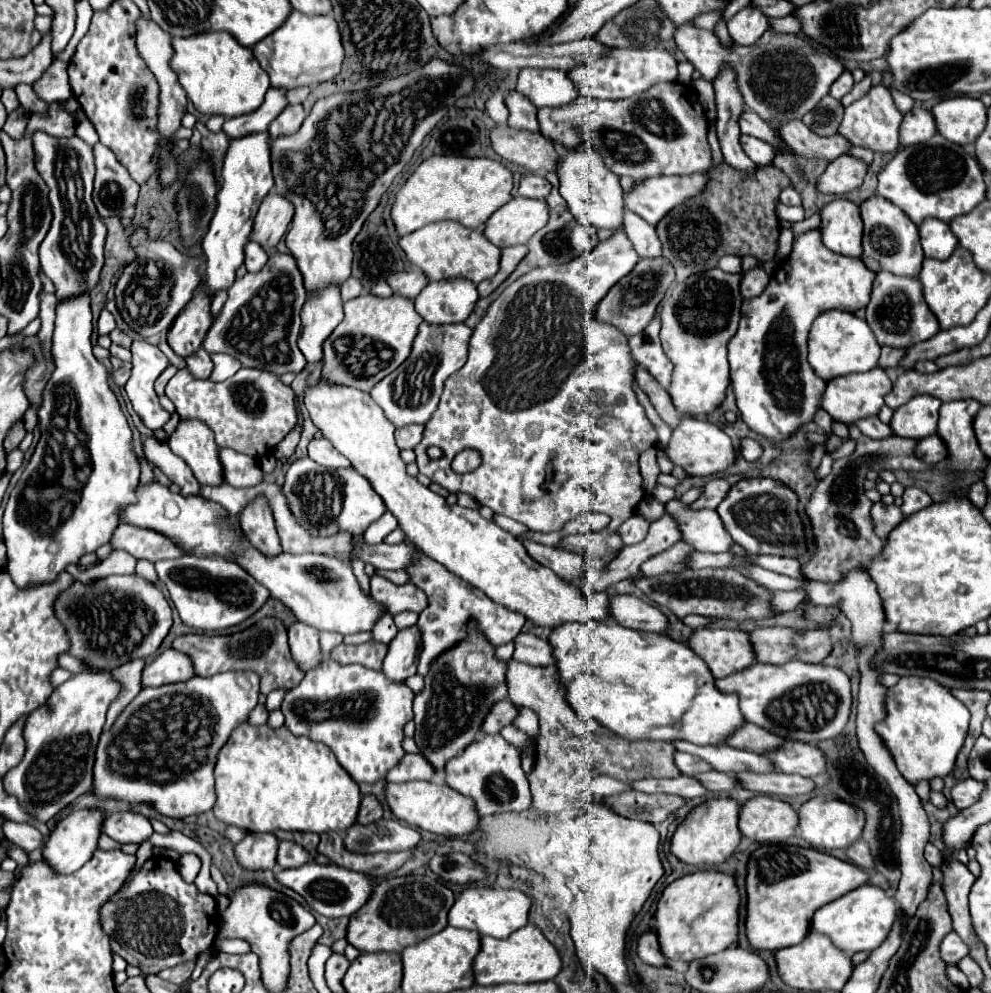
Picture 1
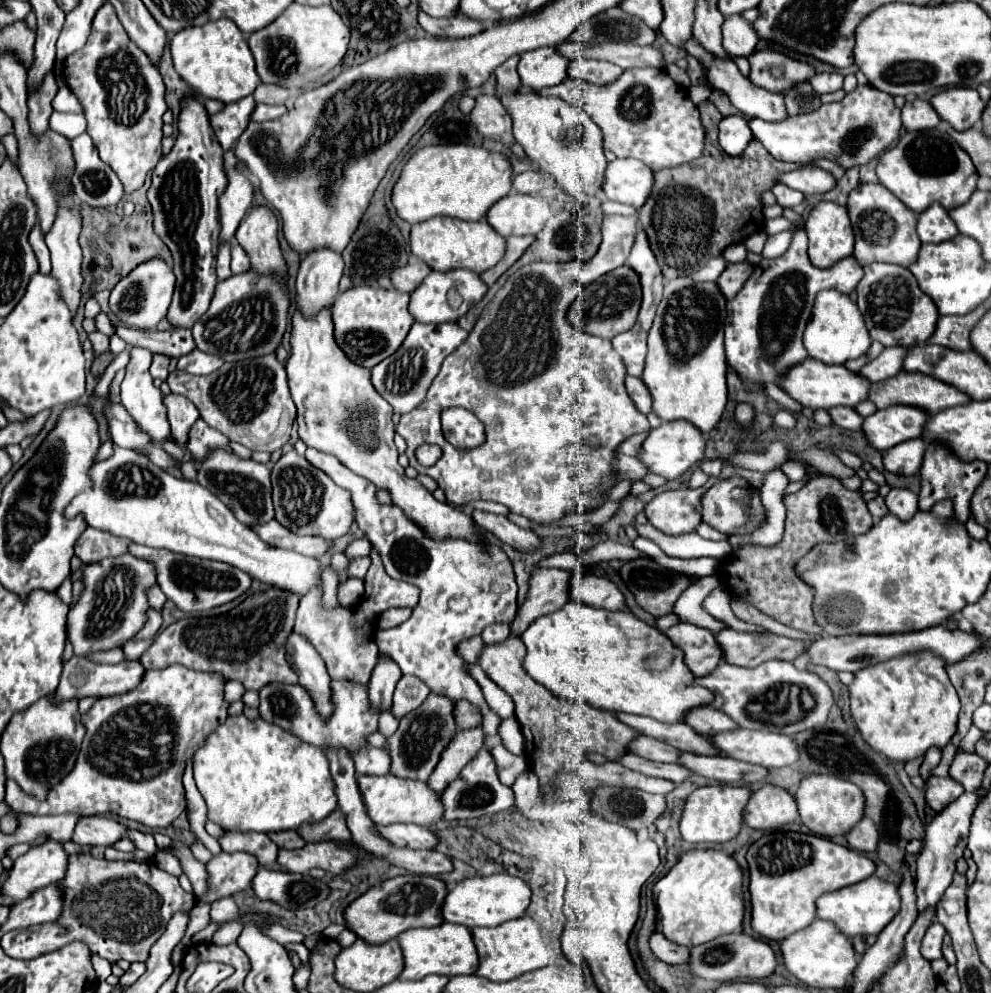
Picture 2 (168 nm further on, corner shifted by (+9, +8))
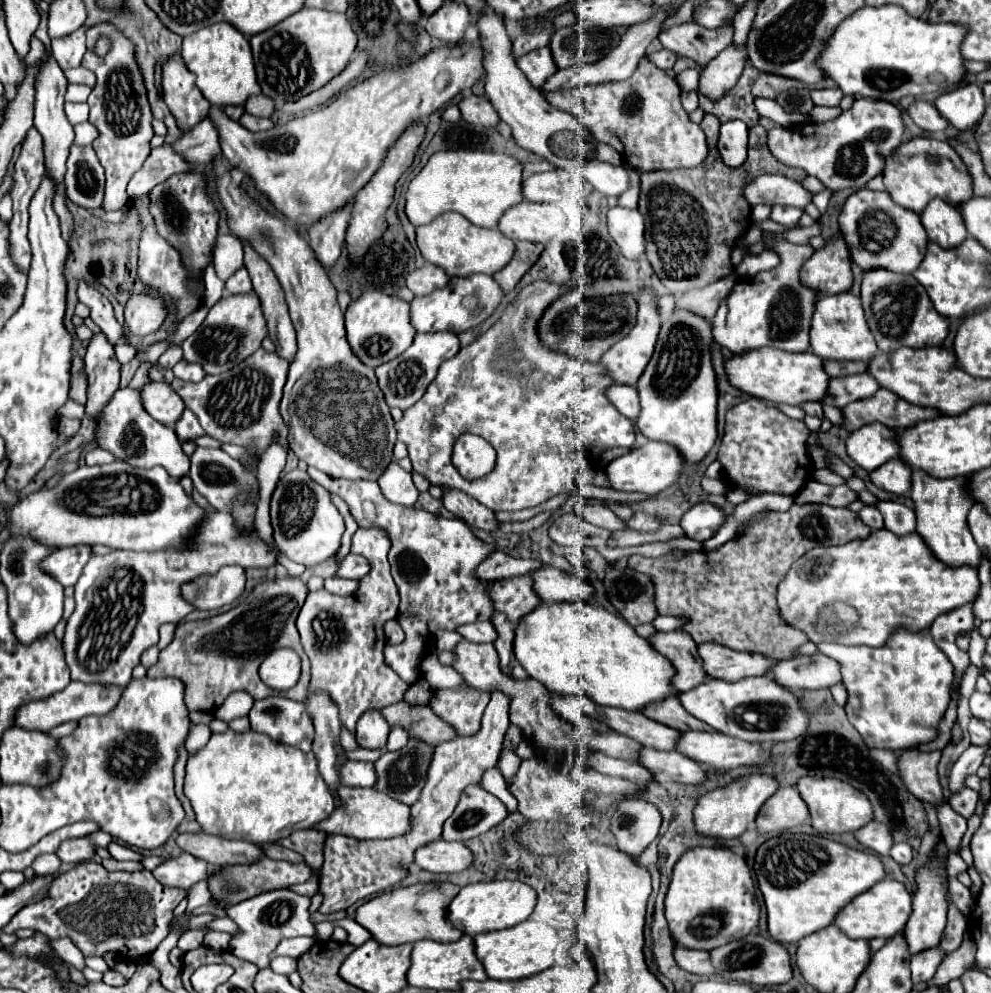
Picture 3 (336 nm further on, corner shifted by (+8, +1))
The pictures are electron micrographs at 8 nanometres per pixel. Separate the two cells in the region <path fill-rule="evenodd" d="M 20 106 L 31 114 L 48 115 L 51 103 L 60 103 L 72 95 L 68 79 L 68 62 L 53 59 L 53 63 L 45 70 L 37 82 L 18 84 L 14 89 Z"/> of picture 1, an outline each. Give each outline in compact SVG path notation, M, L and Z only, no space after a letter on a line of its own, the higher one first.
M53 59L53 63L45 70L43 76L32 84L32 88L40 100L51 103L60 103L72 95L68 79L68 62Z
M25 83L18 84L14 91L17 93L17 98L19 98L20 106L23 106L26 112L44 116L48 115L48 102L40 100L39 96L36 96L32 85Z

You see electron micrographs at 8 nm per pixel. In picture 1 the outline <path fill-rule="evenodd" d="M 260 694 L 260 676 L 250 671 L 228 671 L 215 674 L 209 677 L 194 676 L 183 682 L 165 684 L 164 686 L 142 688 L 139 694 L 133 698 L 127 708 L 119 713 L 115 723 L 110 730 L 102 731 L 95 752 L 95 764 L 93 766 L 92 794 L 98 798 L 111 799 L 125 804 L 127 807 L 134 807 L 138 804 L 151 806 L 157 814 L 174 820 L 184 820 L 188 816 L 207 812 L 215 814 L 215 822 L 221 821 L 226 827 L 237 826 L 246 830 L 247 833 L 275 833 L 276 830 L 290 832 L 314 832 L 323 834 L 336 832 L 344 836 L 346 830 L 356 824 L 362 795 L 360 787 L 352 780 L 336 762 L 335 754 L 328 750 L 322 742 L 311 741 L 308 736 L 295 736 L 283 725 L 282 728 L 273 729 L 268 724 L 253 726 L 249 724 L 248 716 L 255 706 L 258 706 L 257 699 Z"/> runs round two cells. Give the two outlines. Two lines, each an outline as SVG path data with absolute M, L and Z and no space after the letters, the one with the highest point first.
M250 671L221 672L220 674L209 677L194 676L183 682L142 688L139 694L133 698L132 702L127 705L127 708L119 713L111 729L102 731L102 734L100 734L99 743L95 752L95 764L93 766L92 794L97 795L98 798L122 802L127 807L146 804L151 806L160 816L174 818L174 820L184 820L188 816L191 817L193 815L200 817L199 814L203 814L203 812L207 812L207 814L211 813L216 802L214 766L219 750L222 750L222 746L230 738L234 728L248 721L249 713L254 710L255 706L258 706L257 699L259 694L260 676Z
M247 721L236 726L222 750L219 750L214 777L216 802L210 814L215 814L215 822L221 821L226 827L237 826L247 833L284 830L315 834L336 832L344 836L346 830L356 824L362 799L360 787L336 762L335 754L327 746L322 742L311 741L308 736L297 737L285 725L273 729L267 723L253 726Z

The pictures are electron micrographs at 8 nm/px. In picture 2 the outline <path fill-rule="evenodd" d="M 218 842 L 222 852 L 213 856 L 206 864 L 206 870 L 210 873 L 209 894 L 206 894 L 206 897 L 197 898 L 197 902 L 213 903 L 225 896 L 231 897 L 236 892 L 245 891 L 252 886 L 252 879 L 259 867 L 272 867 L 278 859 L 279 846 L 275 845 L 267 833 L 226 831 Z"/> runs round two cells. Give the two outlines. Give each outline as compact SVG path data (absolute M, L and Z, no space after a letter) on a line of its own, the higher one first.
M226 831L218 842L224 852L242 851L254 854L259 867L272 867L278 859L279 846L275 845L267 833Z
M222 851L206 864L206 870L210 873L209 894L197 898L197 902L213 903L250 888L252 879L259 870L259 862L254 854Z

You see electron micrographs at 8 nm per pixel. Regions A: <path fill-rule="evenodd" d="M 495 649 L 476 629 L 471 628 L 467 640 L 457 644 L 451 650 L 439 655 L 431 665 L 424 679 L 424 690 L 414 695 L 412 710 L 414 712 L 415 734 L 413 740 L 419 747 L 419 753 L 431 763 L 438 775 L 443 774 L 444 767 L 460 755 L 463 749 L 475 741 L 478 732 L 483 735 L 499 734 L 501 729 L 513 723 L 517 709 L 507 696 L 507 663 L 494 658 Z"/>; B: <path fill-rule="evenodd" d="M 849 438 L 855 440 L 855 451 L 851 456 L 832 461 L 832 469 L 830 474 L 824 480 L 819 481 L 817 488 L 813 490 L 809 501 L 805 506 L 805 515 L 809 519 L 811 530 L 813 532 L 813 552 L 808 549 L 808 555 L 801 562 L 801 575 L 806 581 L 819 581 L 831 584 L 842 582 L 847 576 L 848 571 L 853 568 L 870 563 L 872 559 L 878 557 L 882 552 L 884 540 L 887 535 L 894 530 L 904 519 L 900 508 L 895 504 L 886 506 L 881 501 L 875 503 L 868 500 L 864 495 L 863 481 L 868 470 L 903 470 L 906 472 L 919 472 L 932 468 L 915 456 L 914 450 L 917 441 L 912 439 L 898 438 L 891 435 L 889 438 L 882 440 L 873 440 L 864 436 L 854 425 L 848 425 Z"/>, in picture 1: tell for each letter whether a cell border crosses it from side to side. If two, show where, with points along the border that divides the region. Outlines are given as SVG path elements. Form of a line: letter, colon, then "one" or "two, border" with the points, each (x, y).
A: two, border (507, 699), (504, 698), (497, 701), (490, 708), (482, 719), (480, 731)
B: two, border (873, 503), (870, 508), (873, 530), (883, 540)

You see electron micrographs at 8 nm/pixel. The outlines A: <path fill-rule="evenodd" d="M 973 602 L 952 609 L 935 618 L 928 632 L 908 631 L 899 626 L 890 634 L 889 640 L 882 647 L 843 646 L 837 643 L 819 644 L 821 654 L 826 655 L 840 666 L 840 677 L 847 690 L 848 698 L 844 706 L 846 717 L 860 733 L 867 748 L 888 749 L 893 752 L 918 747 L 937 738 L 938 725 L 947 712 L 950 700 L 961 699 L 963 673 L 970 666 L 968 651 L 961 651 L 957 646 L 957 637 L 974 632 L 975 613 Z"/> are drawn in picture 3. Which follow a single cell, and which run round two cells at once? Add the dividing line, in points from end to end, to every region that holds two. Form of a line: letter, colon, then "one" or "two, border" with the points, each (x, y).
A: two, border (928, 631), (934, 644), (946, 656), (953, 667), (953, 678), (948, 692), (950, 699)

